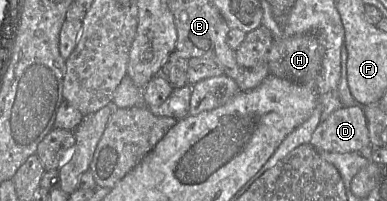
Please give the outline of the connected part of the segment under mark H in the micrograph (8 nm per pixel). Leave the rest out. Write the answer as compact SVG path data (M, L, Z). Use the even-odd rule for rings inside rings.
M264 26L246 34L245 40L235 50L238 65L243 69L266 64L270 75L286 79L295 83L316 87L317 78L321 73L324 46L313 34L306 33L279 39Z

